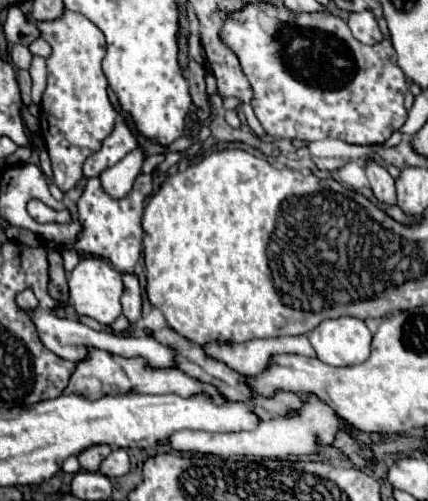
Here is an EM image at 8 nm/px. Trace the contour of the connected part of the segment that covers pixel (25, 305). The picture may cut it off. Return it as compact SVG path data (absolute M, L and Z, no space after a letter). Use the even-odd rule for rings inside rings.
M29 288L23 290L23 292L17 296L17 304L19 304L19 308L23 308L23 310L35 310L35 308L39 306L33 290L29 290Z

